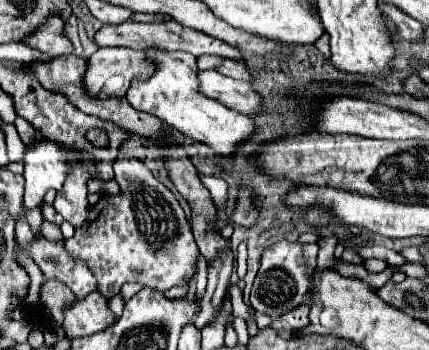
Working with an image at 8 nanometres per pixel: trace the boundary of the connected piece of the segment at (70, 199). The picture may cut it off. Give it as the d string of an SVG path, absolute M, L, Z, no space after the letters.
M72 168L64 182L64 192L56 194L54 208L66 222L70 222L74 228L82 226L88 218L88 180L94 176L84 168Z

